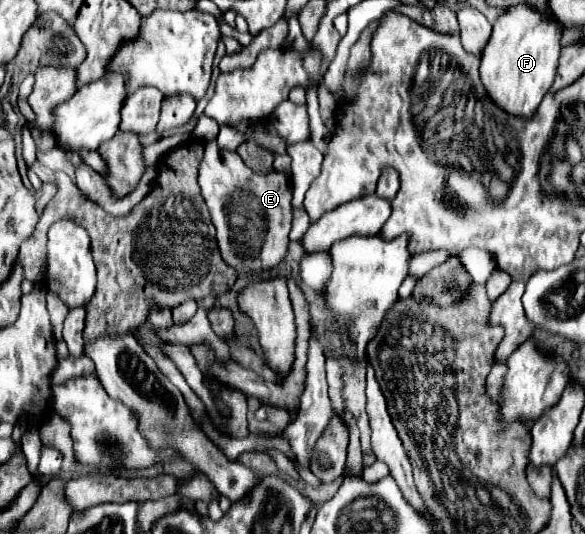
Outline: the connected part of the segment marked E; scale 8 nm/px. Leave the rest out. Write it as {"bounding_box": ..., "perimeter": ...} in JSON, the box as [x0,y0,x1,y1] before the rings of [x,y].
{"bounding_box":[199,139,293,277],"perimeter":[[[213,139],[205,143],[205,157],[199,165],[199,185],[217,229],[217,243],[223,261],[229,267],[235,267],[239,277],[277,267],[285,257],[293,219],[291,179],[277,171],[267,175],[253,173],[235,151],[221,149]]]}

